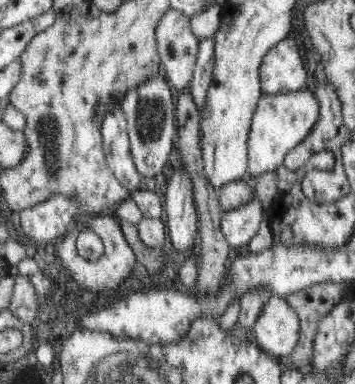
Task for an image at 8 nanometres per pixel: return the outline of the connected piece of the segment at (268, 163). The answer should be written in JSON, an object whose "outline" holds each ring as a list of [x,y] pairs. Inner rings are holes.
{"outline":[[[307,86],[294,92],[266,94],[262,92],[248,133],[248,172],[259,176],[284,167],[290,149],[303,141],[319,119],[319,102]]]}

